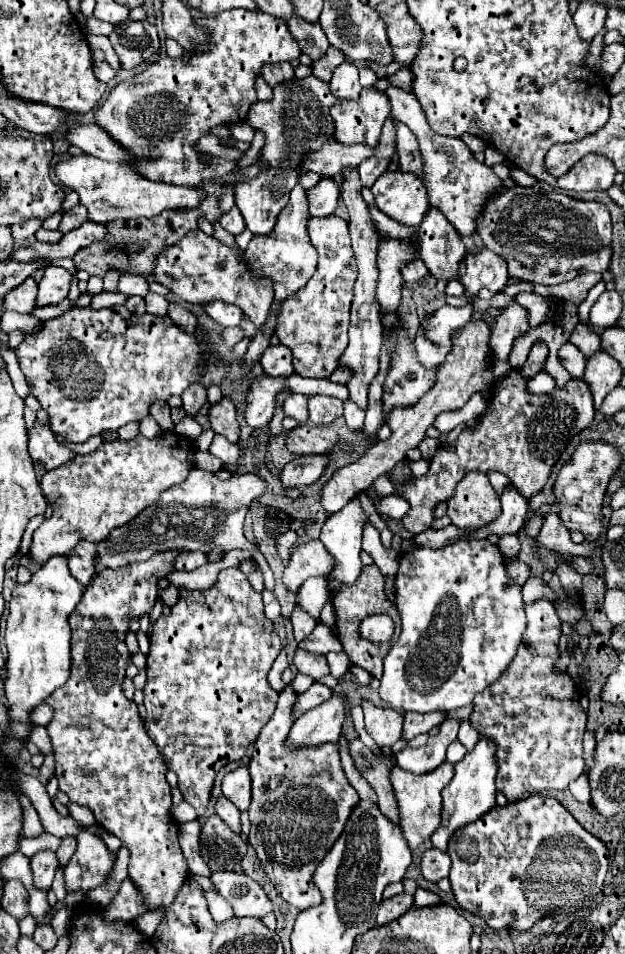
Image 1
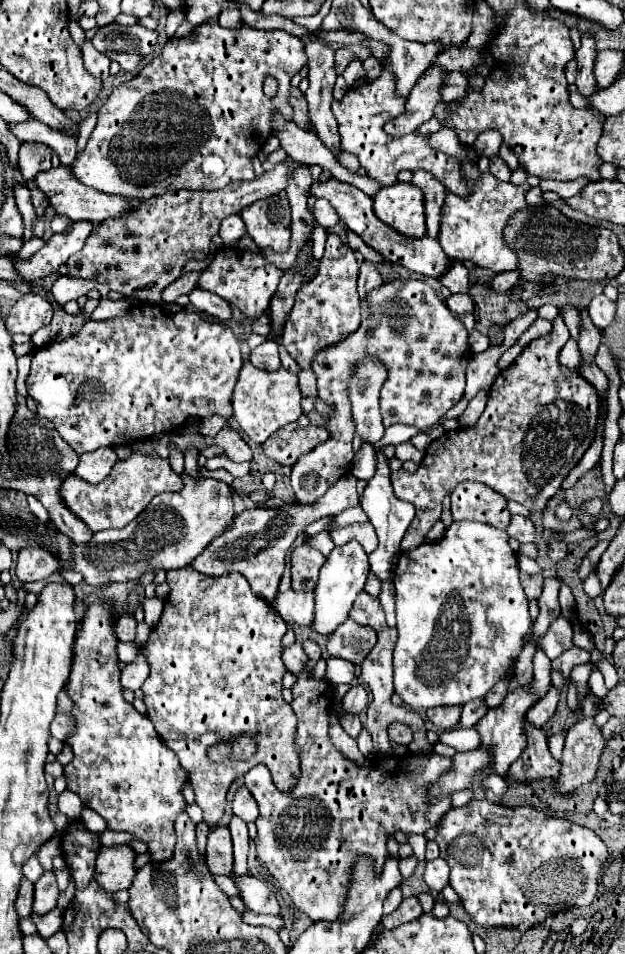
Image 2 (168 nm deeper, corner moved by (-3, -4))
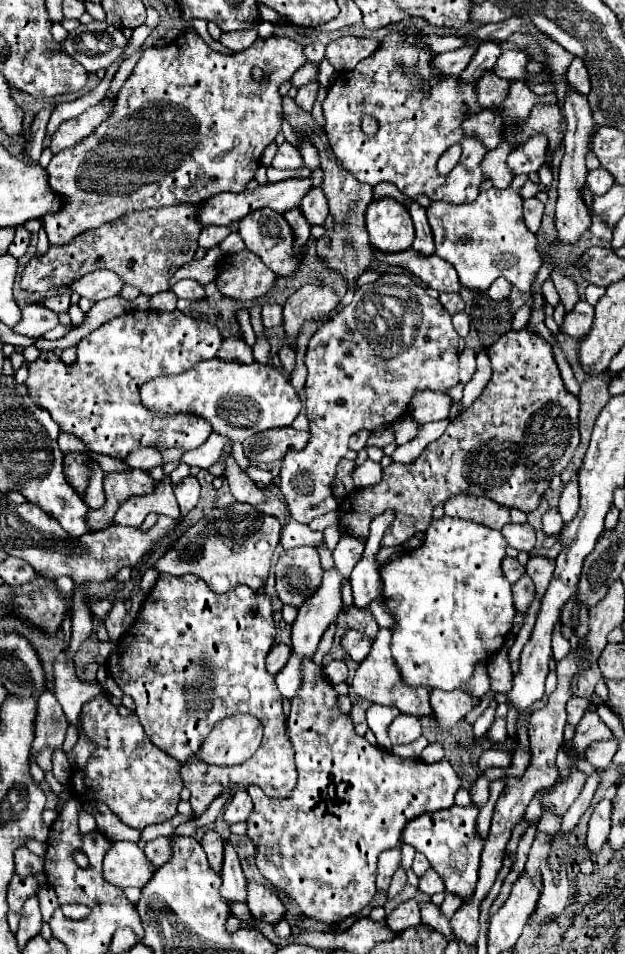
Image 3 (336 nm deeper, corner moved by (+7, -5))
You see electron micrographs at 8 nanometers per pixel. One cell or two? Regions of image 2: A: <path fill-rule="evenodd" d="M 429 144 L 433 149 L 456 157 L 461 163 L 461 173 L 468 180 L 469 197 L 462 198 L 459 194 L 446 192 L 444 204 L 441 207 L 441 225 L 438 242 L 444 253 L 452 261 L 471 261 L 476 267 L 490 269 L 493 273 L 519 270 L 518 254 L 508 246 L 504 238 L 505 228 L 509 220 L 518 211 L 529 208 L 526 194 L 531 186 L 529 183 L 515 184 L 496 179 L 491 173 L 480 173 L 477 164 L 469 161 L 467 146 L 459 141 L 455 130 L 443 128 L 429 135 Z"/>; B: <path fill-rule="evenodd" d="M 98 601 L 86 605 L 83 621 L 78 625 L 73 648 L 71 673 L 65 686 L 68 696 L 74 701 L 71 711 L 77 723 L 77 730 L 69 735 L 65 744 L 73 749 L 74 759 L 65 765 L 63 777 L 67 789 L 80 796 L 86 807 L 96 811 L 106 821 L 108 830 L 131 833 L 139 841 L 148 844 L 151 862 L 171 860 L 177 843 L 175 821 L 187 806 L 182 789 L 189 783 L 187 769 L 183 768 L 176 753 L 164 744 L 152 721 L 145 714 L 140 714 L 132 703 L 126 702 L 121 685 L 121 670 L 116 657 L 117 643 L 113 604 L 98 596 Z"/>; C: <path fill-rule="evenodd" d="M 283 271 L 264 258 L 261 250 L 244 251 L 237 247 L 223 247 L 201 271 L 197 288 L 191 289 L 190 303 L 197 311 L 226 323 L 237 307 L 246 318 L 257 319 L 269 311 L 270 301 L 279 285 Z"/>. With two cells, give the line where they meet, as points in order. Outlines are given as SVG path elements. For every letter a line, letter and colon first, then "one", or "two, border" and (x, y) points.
A: one
B: one
C: two, border (197, 288), (201, 287), (217, 293), (232, 306)

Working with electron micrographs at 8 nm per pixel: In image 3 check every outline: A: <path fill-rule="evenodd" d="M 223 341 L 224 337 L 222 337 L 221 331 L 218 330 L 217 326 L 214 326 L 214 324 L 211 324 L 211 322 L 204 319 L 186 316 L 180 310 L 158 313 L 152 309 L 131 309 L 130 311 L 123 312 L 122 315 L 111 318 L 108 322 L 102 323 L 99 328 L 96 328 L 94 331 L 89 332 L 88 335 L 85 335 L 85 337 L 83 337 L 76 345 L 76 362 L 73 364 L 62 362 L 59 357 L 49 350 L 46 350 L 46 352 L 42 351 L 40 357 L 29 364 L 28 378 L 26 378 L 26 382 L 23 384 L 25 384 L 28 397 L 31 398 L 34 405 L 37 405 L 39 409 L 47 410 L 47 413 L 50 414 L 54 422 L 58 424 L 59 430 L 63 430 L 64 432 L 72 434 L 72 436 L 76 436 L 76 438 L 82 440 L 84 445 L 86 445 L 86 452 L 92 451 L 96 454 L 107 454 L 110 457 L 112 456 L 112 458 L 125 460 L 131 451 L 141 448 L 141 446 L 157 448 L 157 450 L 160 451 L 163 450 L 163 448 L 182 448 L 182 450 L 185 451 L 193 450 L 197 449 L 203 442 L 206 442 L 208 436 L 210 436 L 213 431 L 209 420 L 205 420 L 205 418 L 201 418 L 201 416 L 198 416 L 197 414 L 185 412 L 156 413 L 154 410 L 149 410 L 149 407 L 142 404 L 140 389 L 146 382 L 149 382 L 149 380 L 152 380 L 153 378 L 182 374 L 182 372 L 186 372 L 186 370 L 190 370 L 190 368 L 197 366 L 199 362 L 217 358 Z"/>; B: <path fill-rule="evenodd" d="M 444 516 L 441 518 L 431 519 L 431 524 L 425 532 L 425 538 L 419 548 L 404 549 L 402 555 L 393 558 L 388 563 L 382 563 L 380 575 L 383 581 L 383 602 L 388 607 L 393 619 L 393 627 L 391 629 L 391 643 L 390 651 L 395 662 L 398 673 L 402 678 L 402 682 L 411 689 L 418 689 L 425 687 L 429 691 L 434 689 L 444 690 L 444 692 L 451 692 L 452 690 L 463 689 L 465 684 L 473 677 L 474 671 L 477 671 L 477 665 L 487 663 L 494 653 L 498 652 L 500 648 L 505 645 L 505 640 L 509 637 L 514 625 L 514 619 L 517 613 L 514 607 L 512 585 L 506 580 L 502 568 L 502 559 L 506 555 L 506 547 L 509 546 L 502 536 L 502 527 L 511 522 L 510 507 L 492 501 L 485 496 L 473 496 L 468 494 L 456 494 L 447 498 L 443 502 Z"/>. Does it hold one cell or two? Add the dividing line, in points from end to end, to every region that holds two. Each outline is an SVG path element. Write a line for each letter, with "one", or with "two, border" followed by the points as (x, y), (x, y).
A: one
B: two, border (444, 515), (473, 520), (500, 531)

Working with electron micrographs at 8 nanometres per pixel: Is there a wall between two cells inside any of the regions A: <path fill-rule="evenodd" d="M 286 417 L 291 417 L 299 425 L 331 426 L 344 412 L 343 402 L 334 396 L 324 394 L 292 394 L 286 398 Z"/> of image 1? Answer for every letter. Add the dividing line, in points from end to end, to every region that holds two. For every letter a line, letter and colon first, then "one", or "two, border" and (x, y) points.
A: two, border (312, 394), (307, 402), (307, 420), (309, 422)

